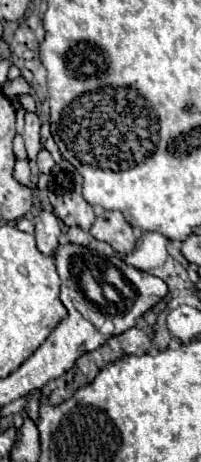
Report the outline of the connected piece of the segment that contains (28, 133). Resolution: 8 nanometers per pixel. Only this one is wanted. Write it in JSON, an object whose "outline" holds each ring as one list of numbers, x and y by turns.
{"outline":[[26,111,26,129,24,129,22,137,26,143,32,175,38,175,38,167,36,167,36,155,40,151,40,119,38,119,38,113]]}

